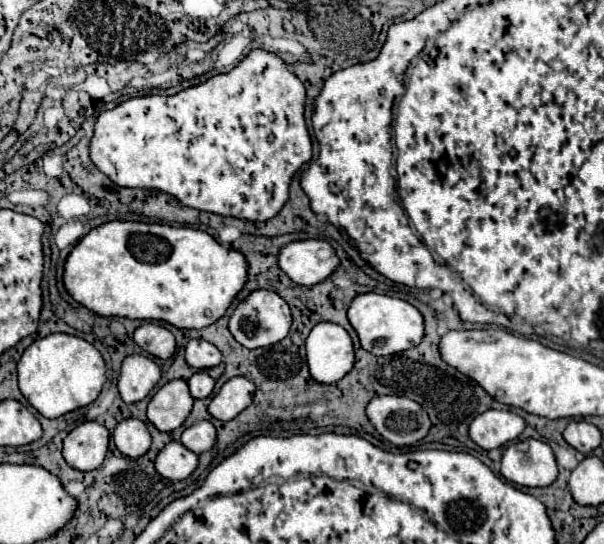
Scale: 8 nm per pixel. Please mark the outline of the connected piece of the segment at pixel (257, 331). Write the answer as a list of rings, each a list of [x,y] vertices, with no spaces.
[[[256,290],[234,310],[234,314],[230,316],[228,328],[242,346],[252,350],[252,348],[262,348],[262,346],[272,346],[280,342],[282,338],[286,338],[286,334],[290,332],[290,324],[292,324],[292,312],[286,300],[282,300],[276,292]]]

